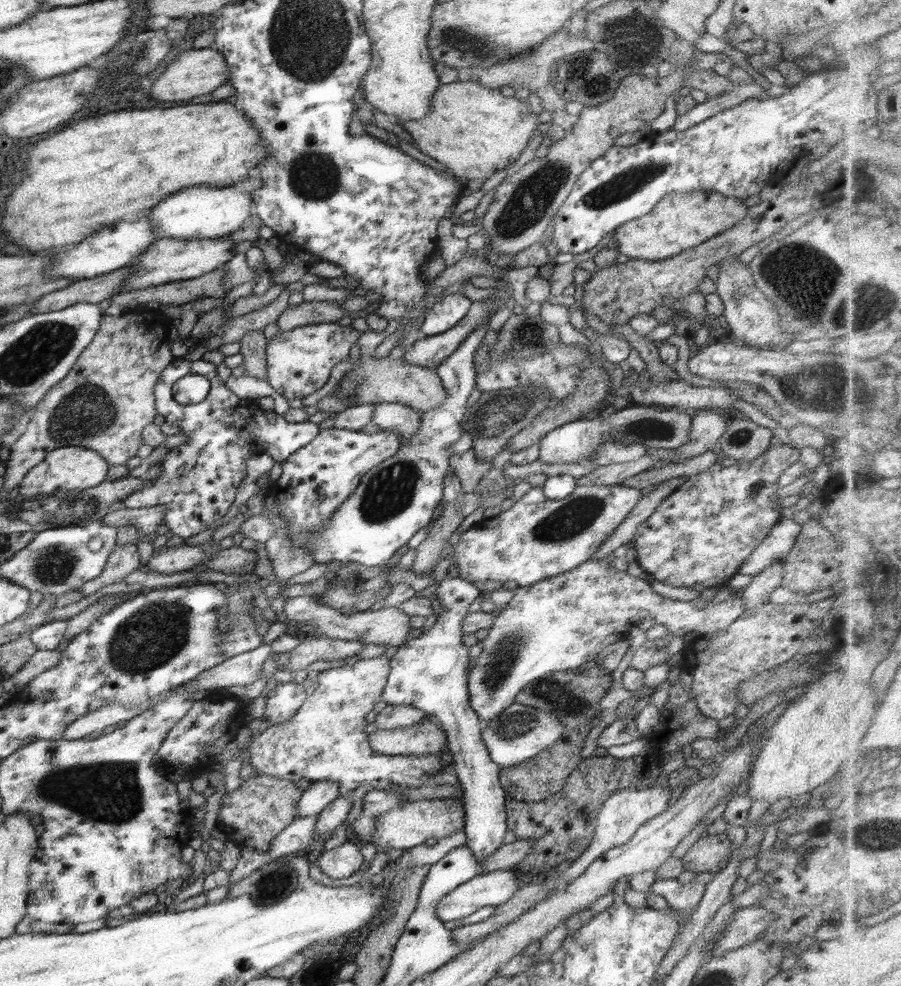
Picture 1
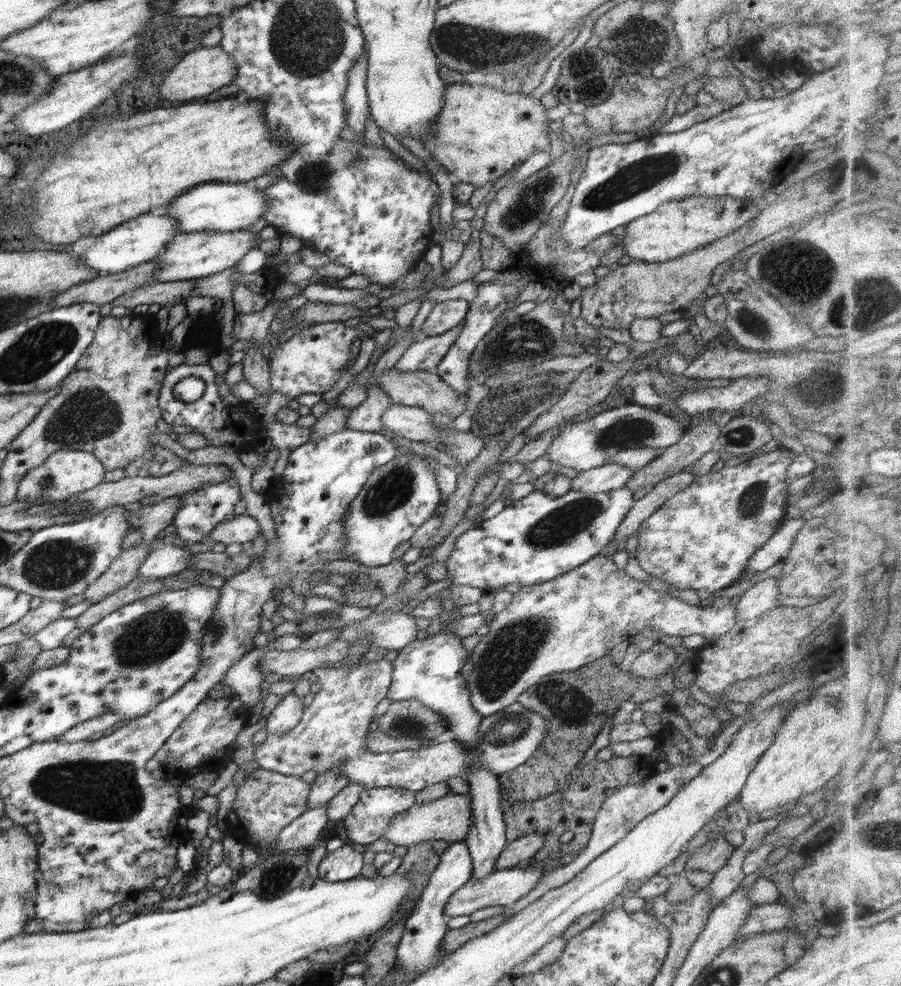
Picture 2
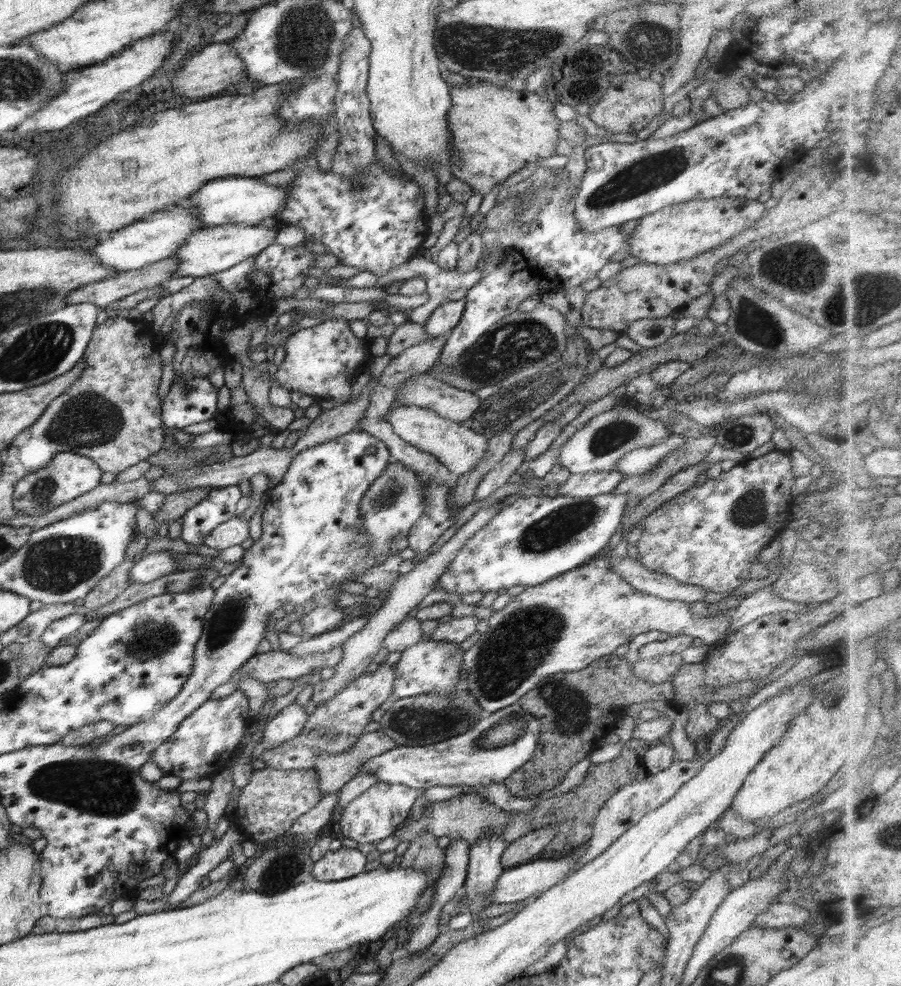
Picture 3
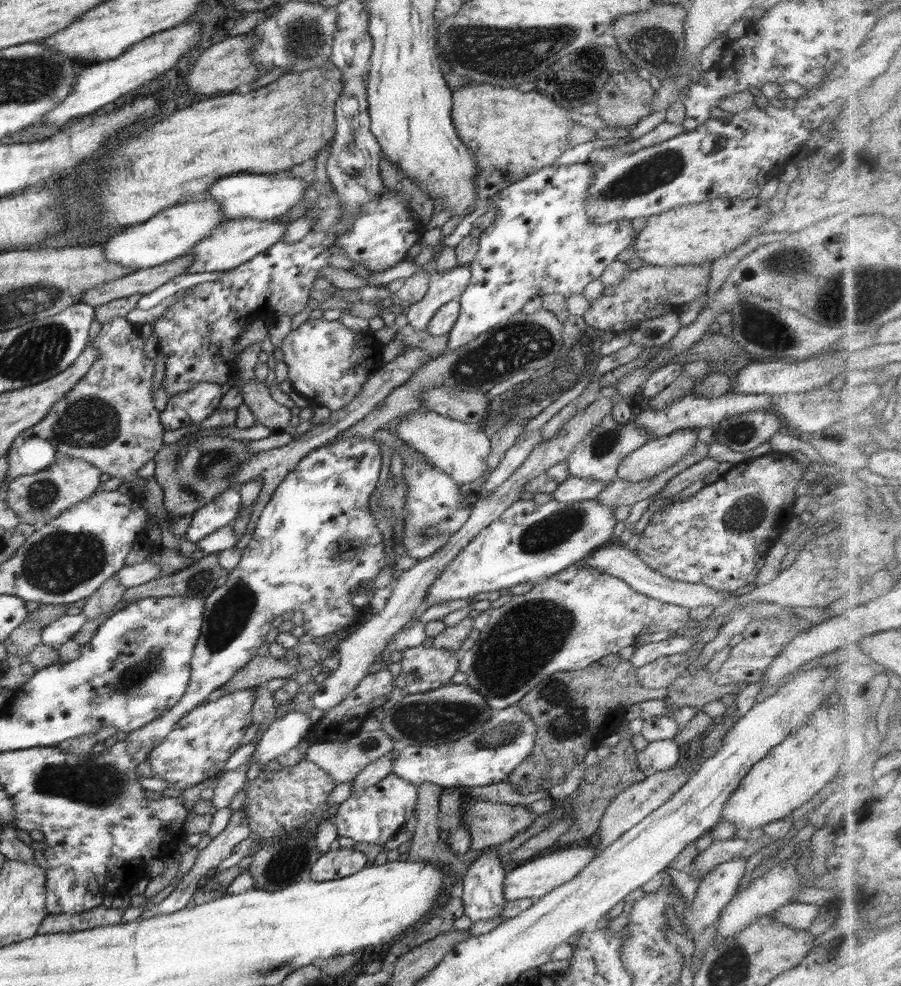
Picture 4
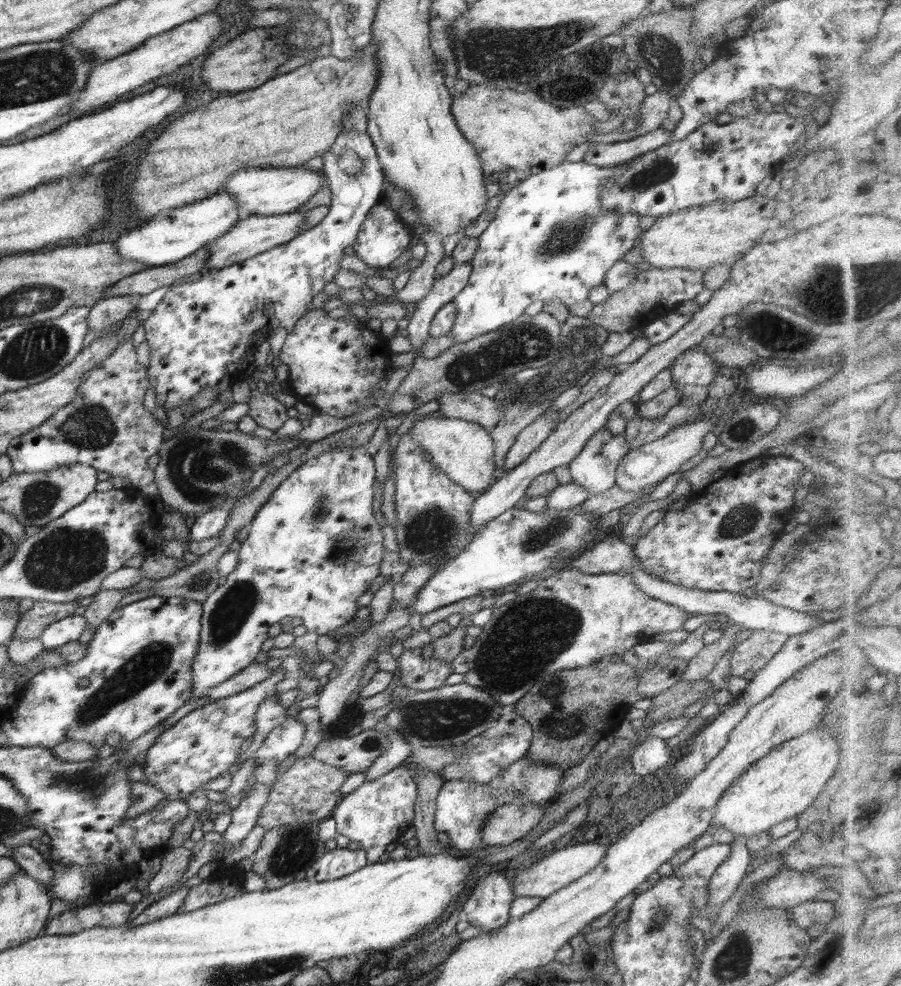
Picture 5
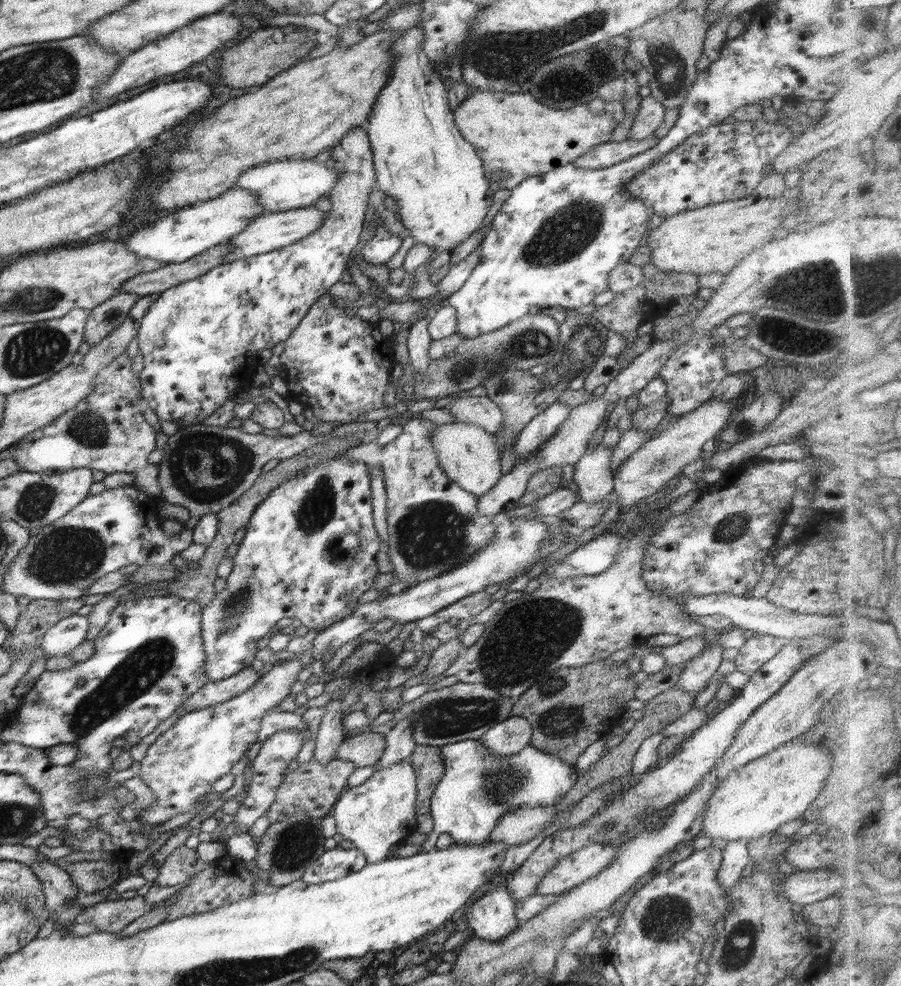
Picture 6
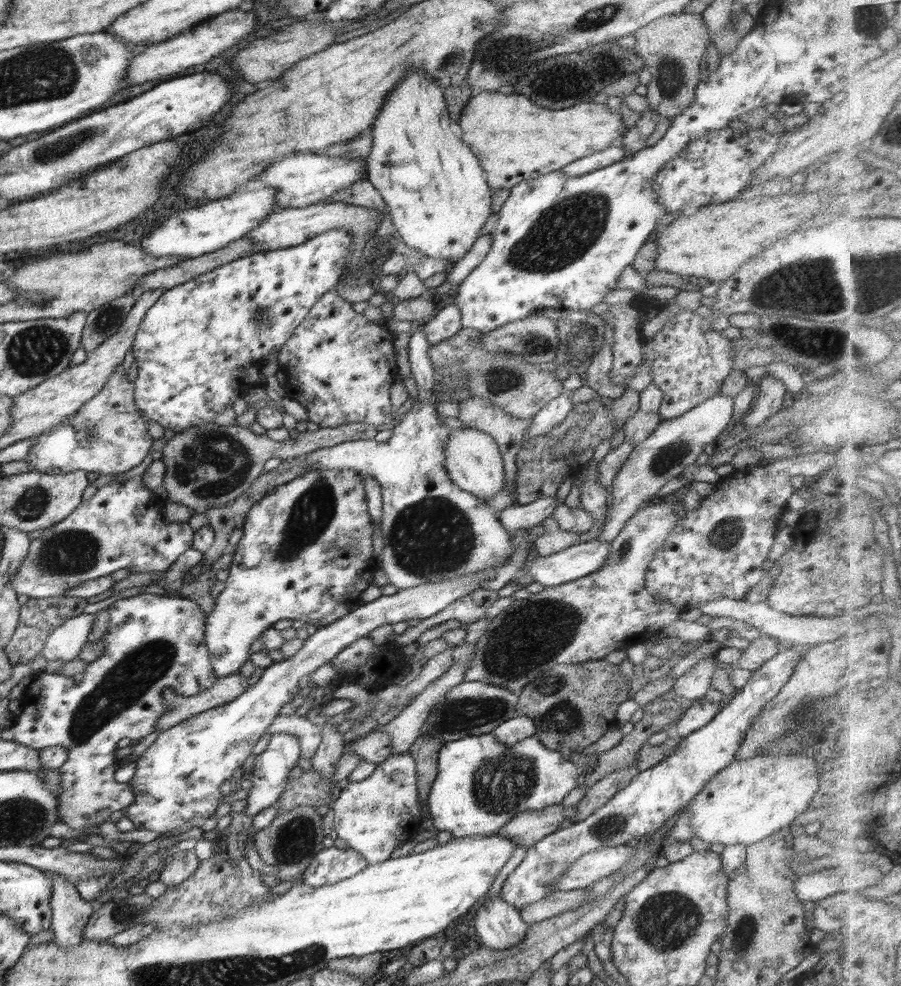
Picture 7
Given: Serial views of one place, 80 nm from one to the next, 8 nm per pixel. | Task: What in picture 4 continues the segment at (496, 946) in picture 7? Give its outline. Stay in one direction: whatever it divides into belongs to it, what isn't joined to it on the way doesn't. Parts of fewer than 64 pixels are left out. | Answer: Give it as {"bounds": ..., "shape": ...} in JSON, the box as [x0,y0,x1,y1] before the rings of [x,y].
{"bounds":[461,849,507,923],"shape":[[[483,849],[461,876],[464,917],[472,923],[496,918],[501,921],[507,900],[504,892],[506,872],[495,850]]]}

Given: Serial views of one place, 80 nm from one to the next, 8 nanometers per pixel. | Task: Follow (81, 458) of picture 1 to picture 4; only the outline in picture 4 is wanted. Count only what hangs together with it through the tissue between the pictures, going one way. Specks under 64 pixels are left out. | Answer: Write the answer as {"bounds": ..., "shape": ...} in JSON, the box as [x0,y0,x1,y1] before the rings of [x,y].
{"bounds":[5,456,101,526],"shape":[[[61,456],[46,470],[19,476],[5,488],[6,504],[17,513],[22,523],[41,526],[55,519],[61,512],[91,497],[100,487],[101,472],[93,464],[78,458]]]}

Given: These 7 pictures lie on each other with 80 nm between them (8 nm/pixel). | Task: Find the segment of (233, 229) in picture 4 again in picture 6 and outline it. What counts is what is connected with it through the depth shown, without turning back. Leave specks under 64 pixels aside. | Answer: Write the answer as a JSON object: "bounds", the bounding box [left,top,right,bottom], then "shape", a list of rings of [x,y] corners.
{"bounds":[223,205,330,263],"shape":[[[314,205],[311,207],[288,210],[286,212],[268,212],[261,214],[254,220],[246,224],[246,228],[240,234],[231,238],[229,242],[231,250],[224,259],[223,263],[229,263],[233,260],[243,259],[249,256],[256,256],[260,253],[272,252],[289,244],[294,244],[298,240],[306,238],[309,234],[316,232],[324,221],[328,219],[330,212],[320,212]]]}

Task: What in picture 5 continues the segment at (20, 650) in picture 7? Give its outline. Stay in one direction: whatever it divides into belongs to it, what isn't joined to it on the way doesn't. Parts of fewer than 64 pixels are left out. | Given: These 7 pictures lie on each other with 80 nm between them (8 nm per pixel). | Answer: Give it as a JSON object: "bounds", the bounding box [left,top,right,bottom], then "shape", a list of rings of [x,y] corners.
{"bounds":[13,601,77,641],"shape":[[[34,601],[34,606],[26,612],[26,615],[22,616],[16,634],[13,636],[13,641],[38,639],[50,624],[74,615],[77,607],[76,601],[70,603]]]}

